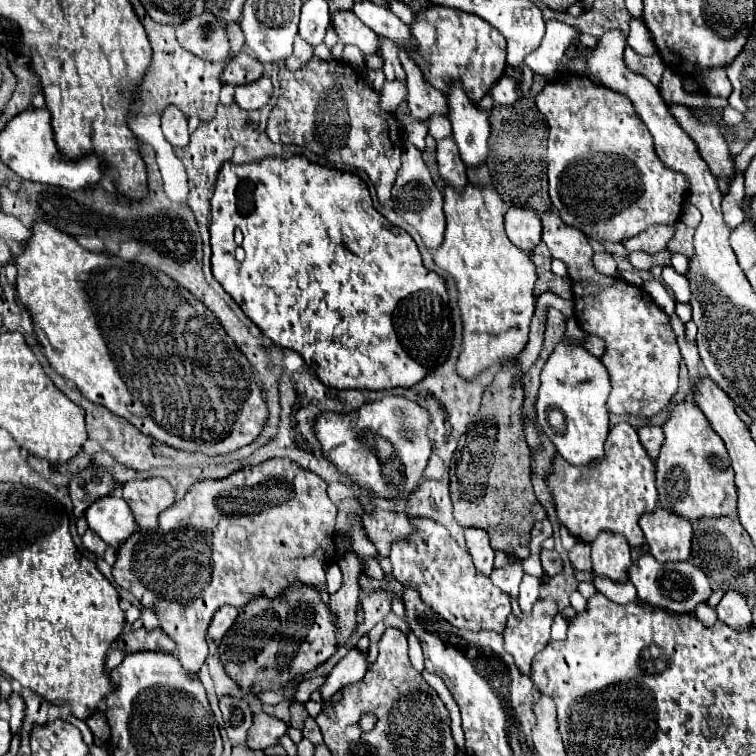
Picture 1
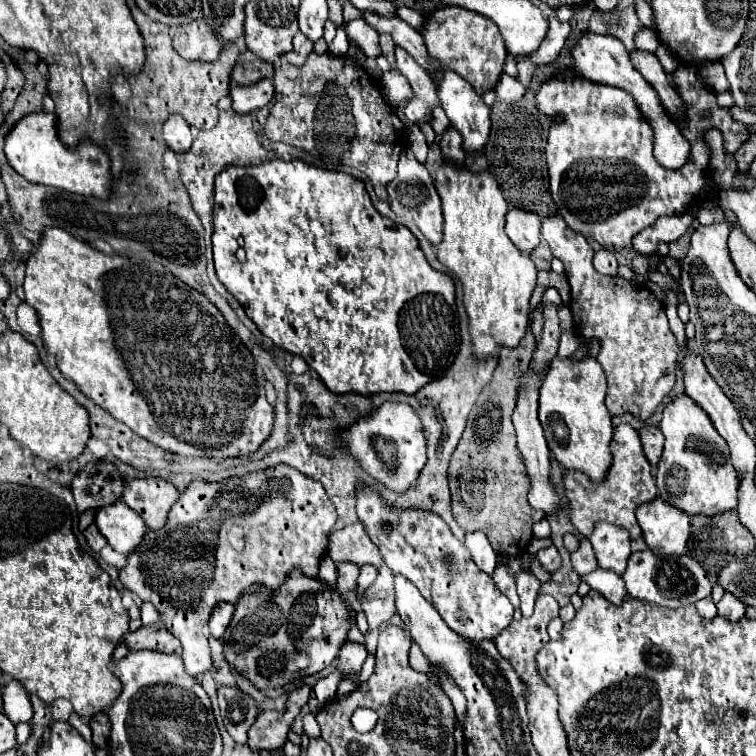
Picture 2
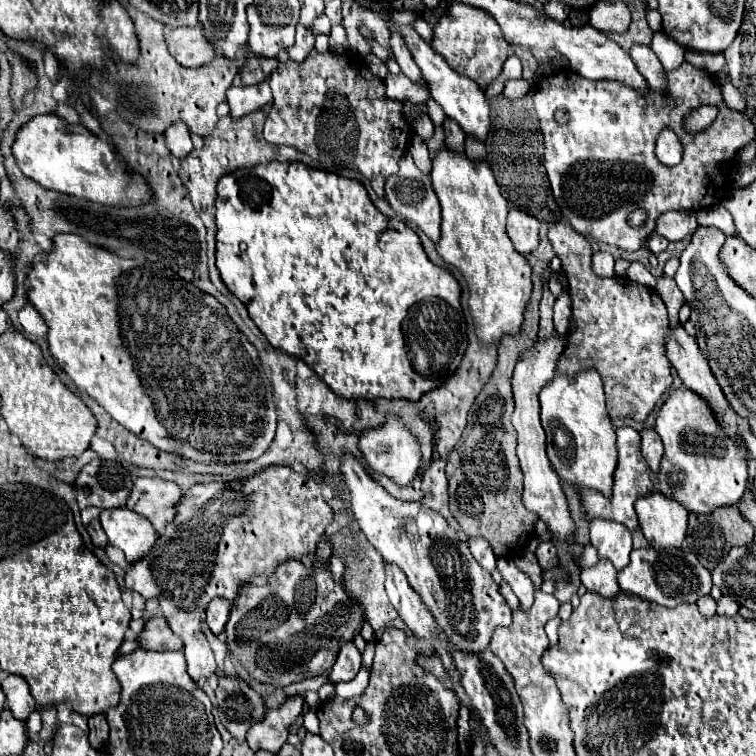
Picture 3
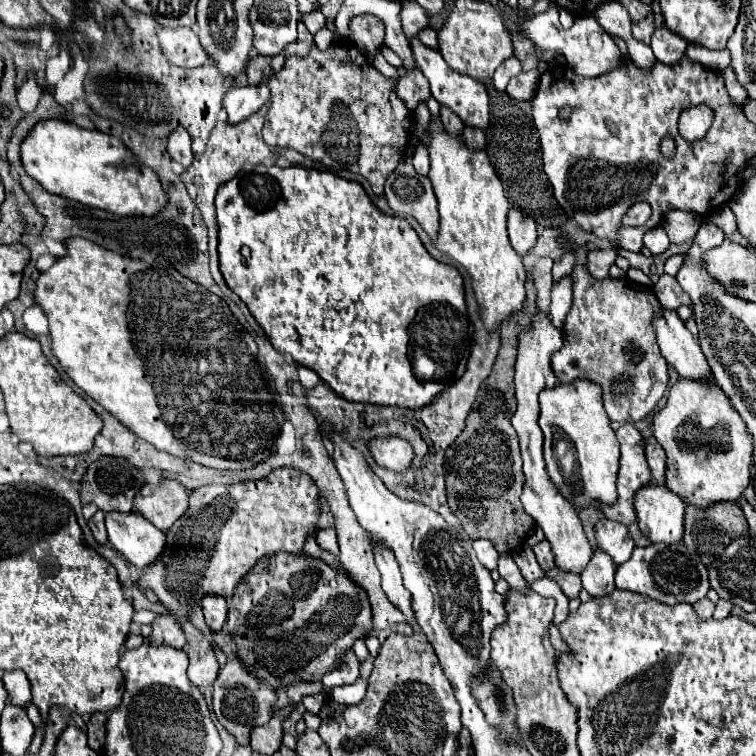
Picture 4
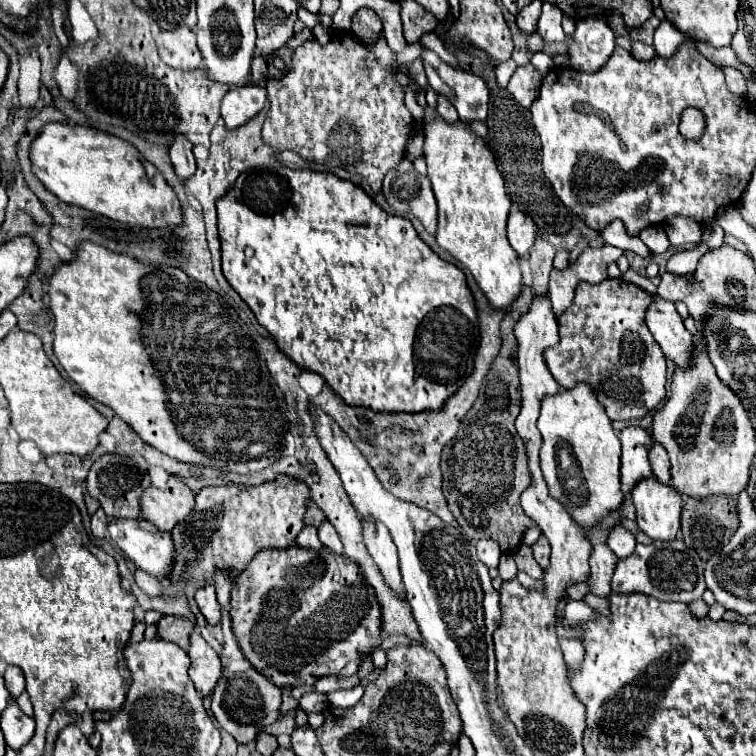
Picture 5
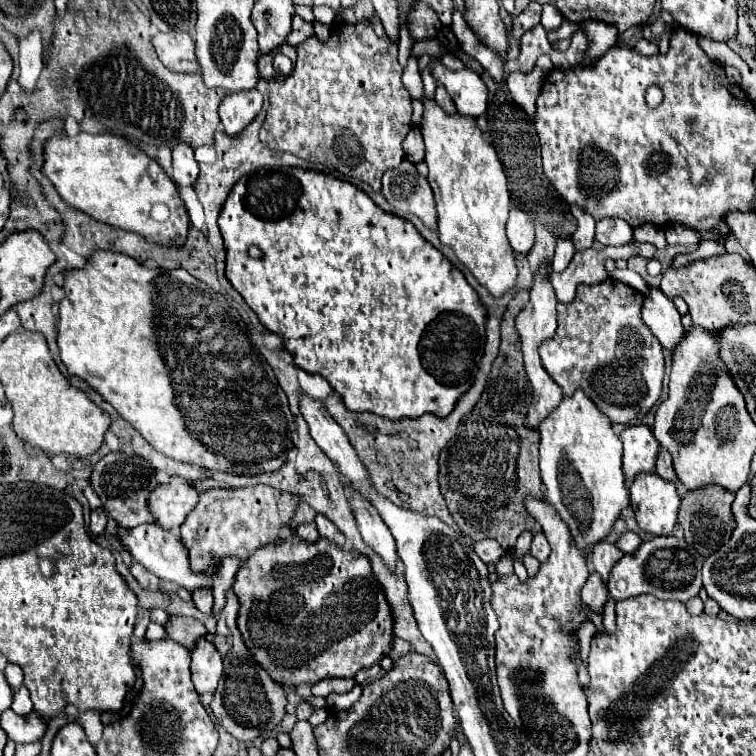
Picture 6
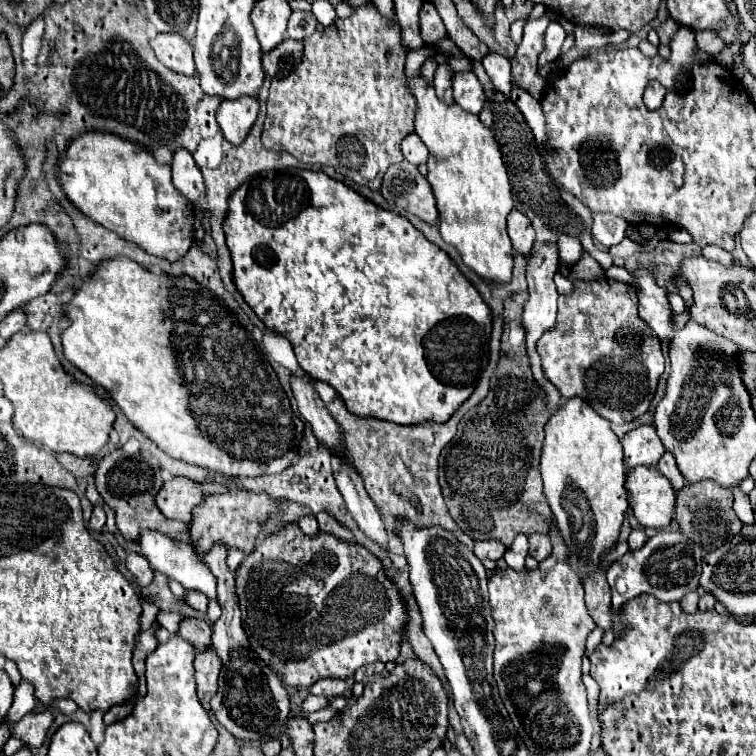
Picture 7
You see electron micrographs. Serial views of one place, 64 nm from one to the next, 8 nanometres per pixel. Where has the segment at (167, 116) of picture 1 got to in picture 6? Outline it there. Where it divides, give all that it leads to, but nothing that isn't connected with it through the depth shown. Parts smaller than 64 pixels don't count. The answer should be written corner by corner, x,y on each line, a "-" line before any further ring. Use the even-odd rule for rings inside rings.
180,142
172,148
172,180
178,186
192,186
198,178
198,162
194,160
194,150

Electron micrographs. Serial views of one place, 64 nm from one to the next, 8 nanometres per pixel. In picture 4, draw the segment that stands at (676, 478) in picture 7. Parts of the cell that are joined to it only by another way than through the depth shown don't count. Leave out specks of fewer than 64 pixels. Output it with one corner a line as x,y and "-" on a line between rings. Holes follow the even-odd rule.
644,436
646,444
646,460
652,470
652,484
664,486
664,470
666,470
666,452
654,436

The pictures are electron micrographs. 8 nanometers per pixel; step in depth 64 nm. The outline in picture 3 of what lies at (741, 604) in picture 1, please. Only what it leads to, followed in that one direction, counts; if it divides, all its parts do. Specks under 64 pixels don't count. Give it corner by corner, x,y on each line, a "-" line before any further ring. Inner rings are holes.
722,596
720,602
718,602
718,614
720,616
736,616
740,610
740,604
736,600
732,600
730,596

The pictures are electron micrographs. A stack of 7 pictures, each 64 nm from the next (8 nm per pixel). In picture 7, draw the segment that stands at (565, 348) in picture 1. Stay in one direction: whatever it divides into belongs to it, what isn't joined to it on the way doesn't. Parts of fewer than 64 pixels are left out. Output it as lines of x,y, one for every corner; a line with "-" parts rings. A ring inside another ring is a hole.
570,398
556,414
550,416
548,424
544,426
544,444
540,456
540,472
544,482
544,494
556,516
558,528
568,544
570,562
572,566
586,578
596,572
598,558
602,552
610,550
616,544
624,514
628,510
628,492
626,492
626,468
622,460
622,444
620,438
612,432
610,422
604,420
586,400

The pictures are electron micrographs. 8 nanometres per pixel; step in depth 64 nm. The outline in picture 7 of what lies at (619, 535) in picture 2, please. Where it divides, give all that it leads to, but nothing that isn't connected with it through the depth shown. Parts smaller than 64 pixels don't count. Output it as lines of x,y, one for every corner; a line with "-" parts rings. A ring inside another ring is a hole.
634,528
634,530
630,532
630,536
628,536
628,546
630,546
630,550
638,550
638,548
642,548
644,542
646,542
646,534
644,534
644,530
642,530
642,528

